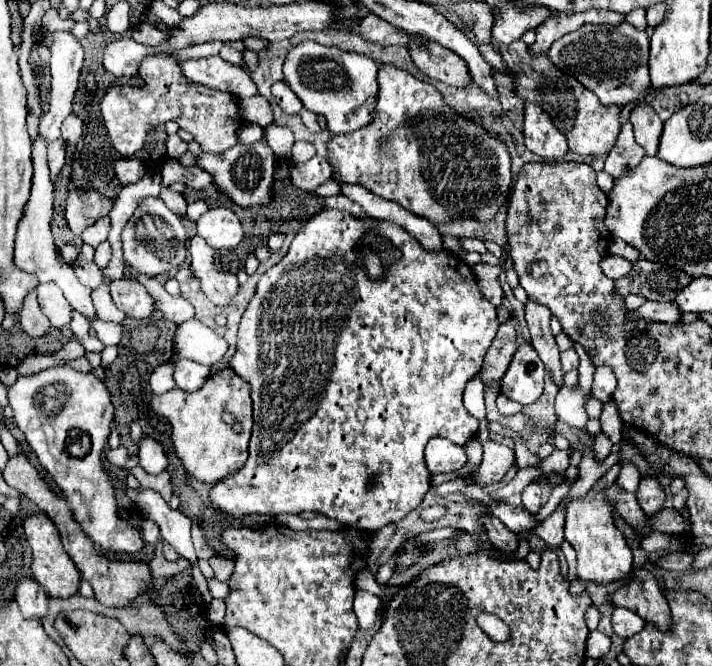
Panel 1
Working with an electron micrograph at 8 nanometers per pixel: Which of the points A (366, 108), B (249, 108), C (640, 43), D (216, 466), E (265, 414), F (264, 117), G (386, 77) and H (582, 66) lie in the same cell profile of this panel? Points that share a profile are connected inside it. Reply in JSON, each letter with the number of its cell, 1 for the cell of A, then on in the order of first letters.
{"A":1,"B":2,"C":3,"D":4,"E":5,"F":2,"G":6,"H":3}

